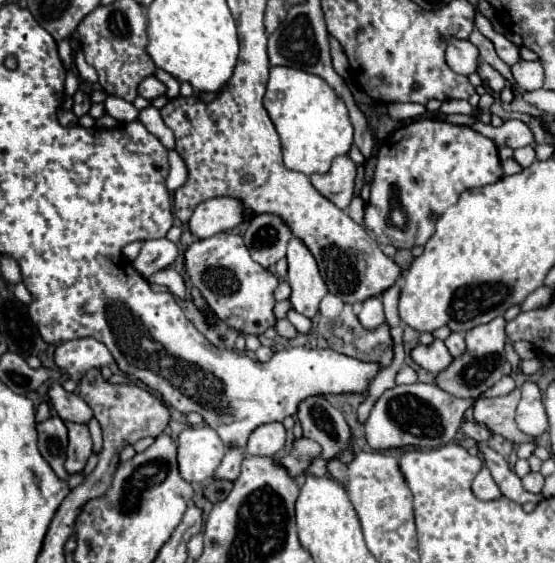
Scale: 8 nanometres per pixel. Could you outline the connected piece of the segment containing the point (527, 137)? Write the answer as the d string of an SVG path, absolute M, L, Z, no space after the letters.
M511 119L505 121L501 127L493 127L493 125L485 125L481 121L477 121L473 125L473 129L485 137L489 137L497 147L511 147L511 149L519 149L525 145L531 145L533 141L533 133L529 131L529 127L523 121Z

